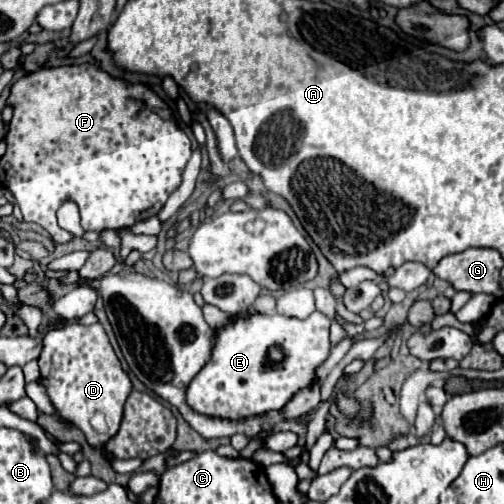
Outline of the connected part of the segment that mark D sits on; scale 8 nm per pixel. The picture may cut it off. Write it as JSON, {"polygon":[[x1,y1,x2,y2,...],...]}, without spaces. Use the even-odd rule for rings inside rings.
{"polygon":[[73,322,63,328,53,328,43,334,43,348,37,358,39,362,39,384,45,386,55,412,61,414,65,420,79,426,87,442,95,448,105,444,113,432,117,432,123,416,123,406,133,390,129,376,123,372,119,358,113,352,113,346,103,330,101,324,85,326,79,322],[95,412,105,414,107,420,107,434,97,434,89,420]]}

